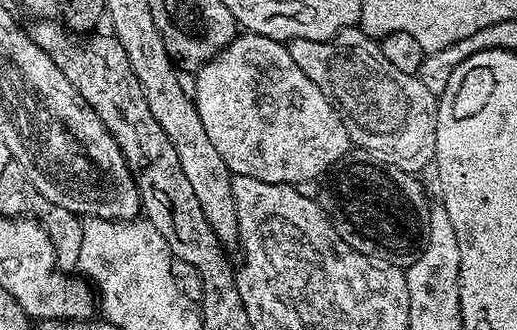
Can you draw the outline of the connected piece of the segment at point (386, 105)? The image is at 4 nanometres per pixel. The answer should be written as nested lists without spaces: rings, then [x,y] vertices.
[[[358,26],[346,27],[341,33],[337,33],[332,39],[326,39],[325,41],[305,41],[304,39],[292,39],[287,43],[289,49],[289,57],[293,57],[293,61],[297,61],[297,66],[301,69],[301,73],[305,73],[305,77],[309,77],[309,81],[313,81],[313,85],[317,85],[317,89],[321,89],[321,93],[325,93],[327,98],[334,103],[339,115],[343,119],[345,129],[349,133],[352,144],[356,148],[371,151],[374,155],[378,155],[387,160],[388,163],[392,163],[394,167],[401,168],[402,171],[410,171],[412,173],[420,173],[432,166],[435,162],[435,150],[437,149],[437,109],[439,108],[438,98],[419,80],[418,74],[409,74],[401,72],[396,66],[385,57],[382,46],[371,36],[365,34]]]

